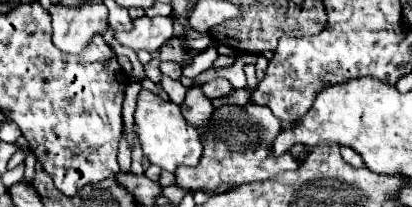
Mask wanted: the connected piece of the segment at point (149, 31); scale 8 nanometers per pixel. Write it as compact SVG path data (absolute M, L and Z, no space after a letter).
M156 16L156 18L136 18L132 30L128 32L116 32L116 40L134 52L148 50L150 54L156 52L166 40L172 38L172 18Z

